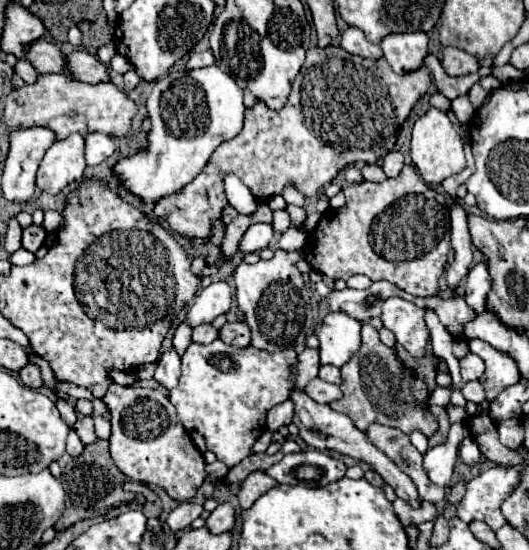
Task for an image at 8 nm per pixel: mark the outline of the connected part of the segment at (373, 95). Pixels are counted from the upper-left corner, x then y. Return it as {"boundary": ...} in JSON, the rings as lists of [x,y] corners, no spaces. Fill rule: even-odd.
{"boundary":[[[328,45],[324,49],[308,49],[306,61],[292,83],[288,103],[280,111],[272,111],[258,101],[254,109],[246,111],[244,129],[240,131],[240,135],[220,143],[204,171],[188,187],[184,187],[180,195],[160,199],[154,205],[154,215],[166,221],[172,231],[192,239],[196,247],[204,247],[214,233],[214,221],[222,219],[222,209],[228,205],[228,199],[222,193],[222,177],[228,173],[238,175],[258,201],[268,201],[274,195],[282,195],[284,185],[288,183],[292,183],[304,197],[314,197],[316,191],[322,189],[322,185],[330,183],[346,165],[358,161],[378,163],[386,153],[390,153],[396,143],[400,125],[406,121],[416,101],[424,93],[428,93],[428,87],[428,67],[422,67],[412,75],[398,75],[388,67],[384,59],[364,59],[358,55],[350,55],[342,47],[334,45]]]}

